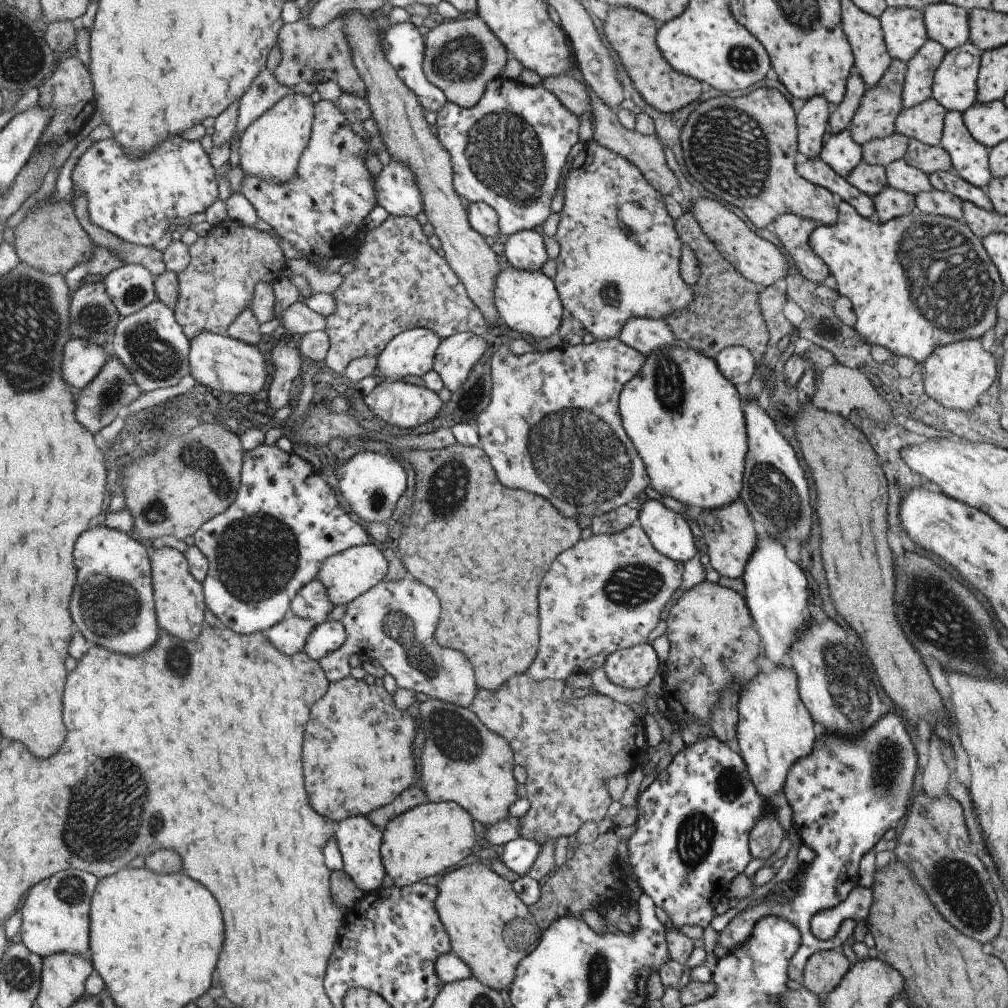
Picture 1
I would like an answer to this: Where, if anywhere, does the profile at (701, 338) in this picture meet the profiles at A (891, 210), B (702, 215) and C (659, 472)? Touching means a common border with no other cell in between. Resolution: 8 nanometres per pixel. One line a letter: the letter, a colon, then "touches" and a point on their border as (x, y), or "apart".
A: apart
B: touches (719, 253)
C: touches (695, 348)

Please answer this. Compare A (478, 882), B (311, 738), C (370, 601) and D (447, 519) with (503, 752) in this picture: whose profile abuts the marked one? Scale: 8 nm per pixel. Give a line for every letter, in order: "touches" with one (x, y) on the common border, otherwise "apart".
A: apart
B: touches (415, 717)
C: touches (451, 703)
D: apart

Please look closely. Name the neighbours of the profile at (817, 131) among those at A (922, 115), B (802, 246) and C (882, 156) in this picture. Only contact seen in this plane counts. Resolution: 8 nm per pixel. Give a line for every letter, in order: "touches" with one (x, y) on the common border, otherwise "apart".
A: apart
B: apart
C: apart

